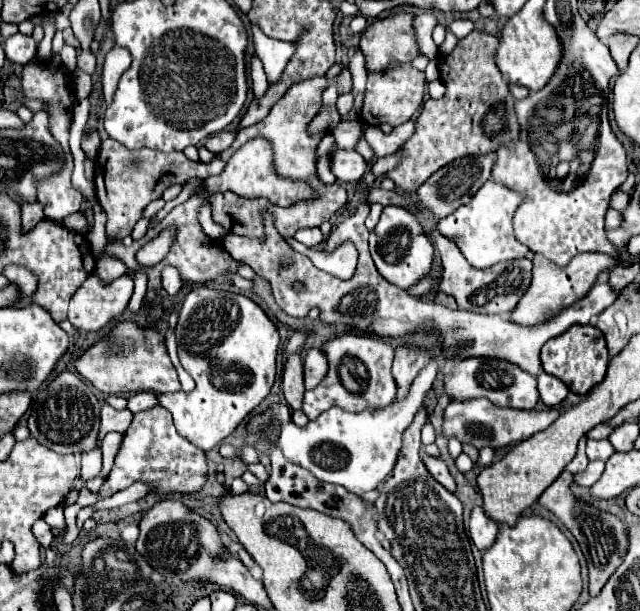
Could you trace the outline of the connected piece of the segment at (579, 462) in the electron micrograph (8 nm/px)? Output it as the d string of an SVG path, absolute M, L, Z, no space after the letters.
M585 437L579 441L579 449L577 449L577 455L573 457L573 461L565 467L569 473L579 473L579 471L583 471L585 467L587 467L587 463L589 463L589 459L587 459L587 455L585 455Z

